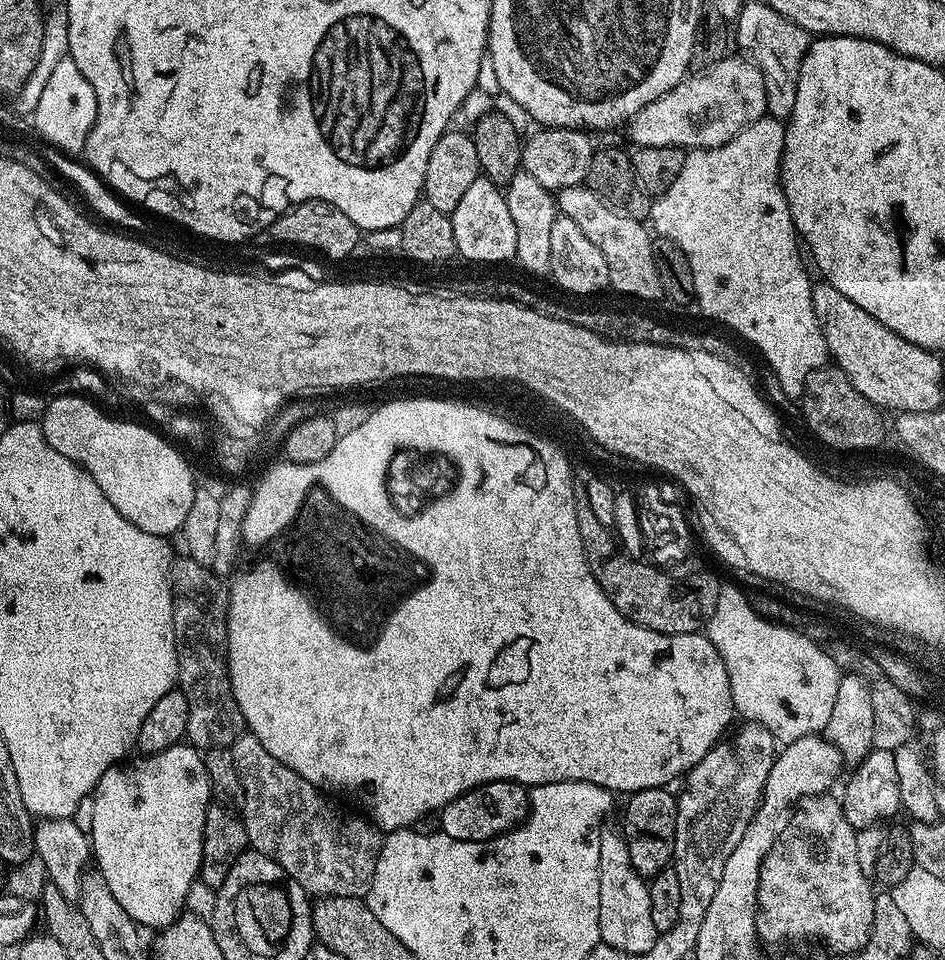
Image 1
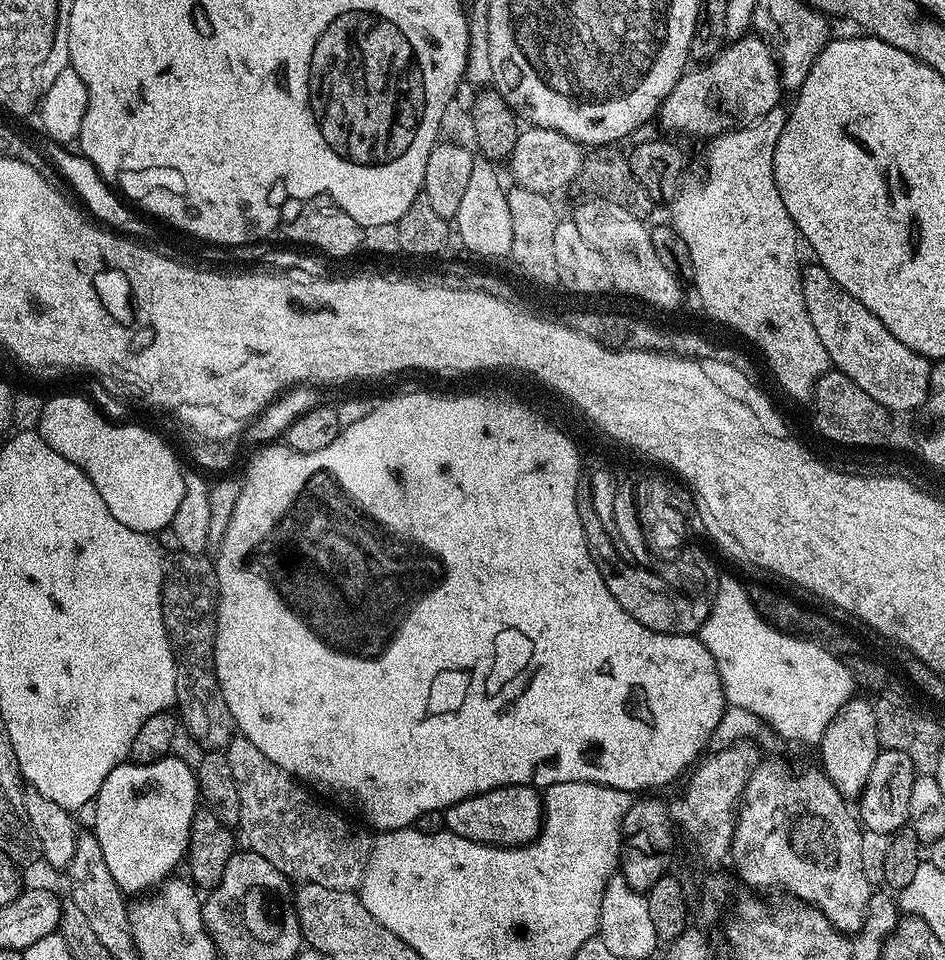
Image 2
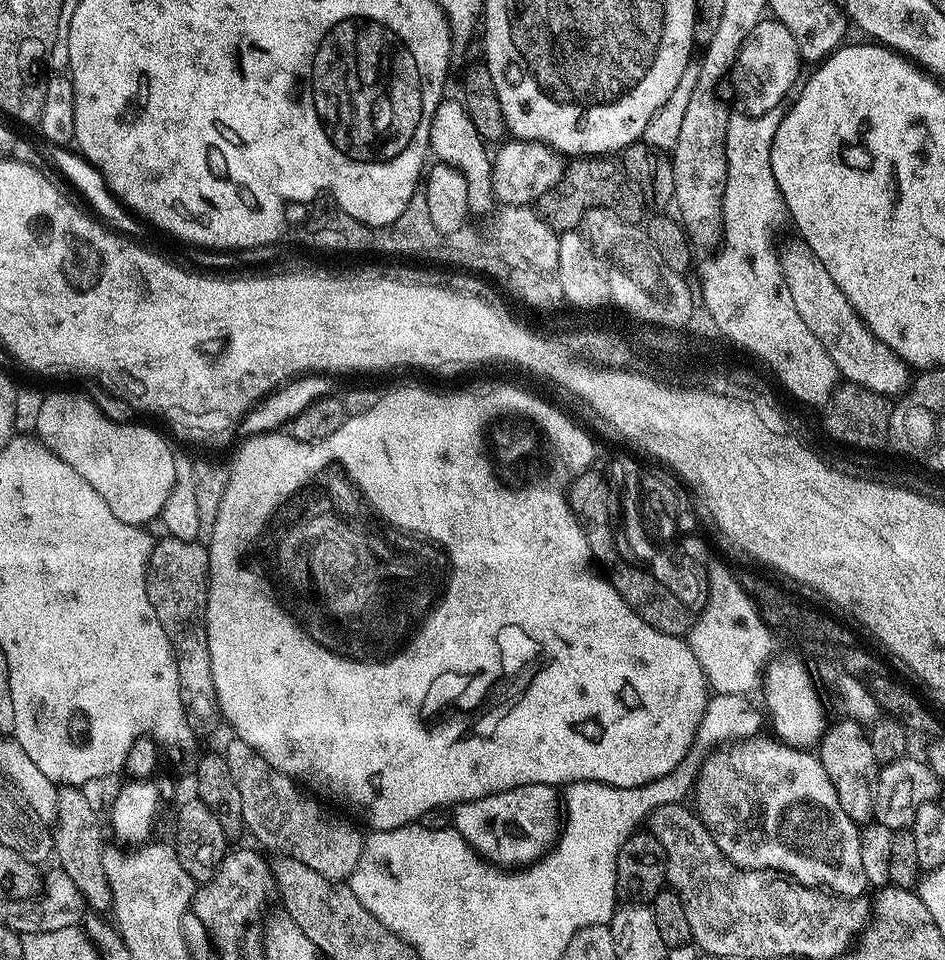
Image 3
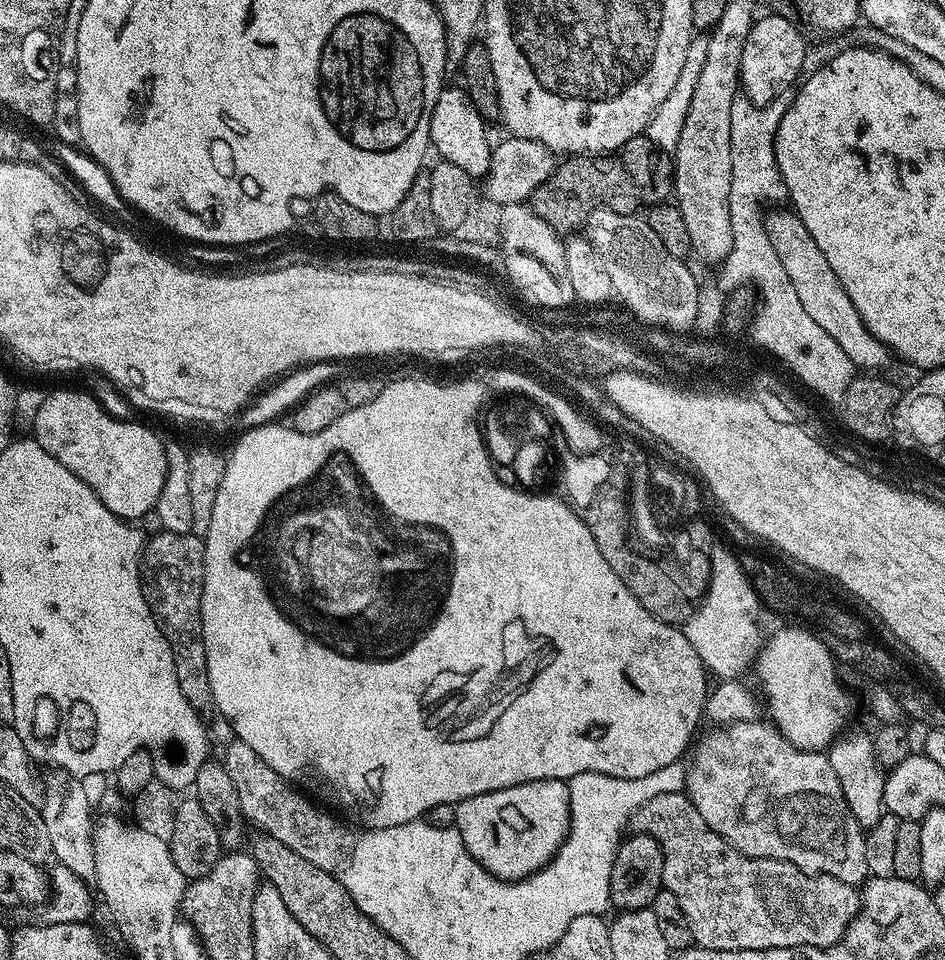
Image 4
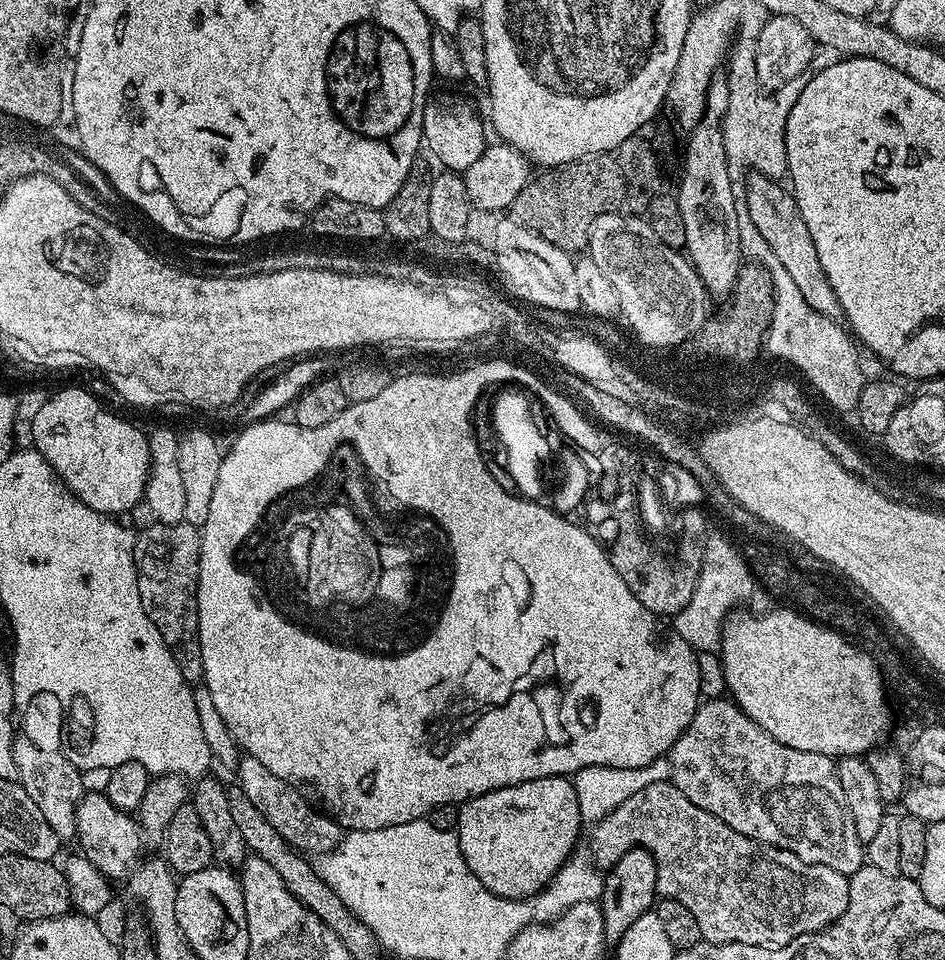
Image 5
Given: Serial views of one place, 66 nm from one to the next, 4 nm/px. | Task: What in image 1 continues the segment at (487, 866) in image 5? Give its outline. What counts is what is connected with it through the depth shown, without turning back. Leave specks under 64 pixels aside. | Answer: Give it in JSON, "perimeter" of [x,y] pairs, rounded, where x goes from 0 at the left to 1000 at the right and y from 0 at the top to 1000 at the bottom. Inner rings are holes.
{"perimeter":[[[524,813],[490,825],[486,831],[466,843],[466,866],[486,875],[522,875],[532,867],[540,867],[547,861],[560,845],[561,825],[556,818],[539,813]]]}

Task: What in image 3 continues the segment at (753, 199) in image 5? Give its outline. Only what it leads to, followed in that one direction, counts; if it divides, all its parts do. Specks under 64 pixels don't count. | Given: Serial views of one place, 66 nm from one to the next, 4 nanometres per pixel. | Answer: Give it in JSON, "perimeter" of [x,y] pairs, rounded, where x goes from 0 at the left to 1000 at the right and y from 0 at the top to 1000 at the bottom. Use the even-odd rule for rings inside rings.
{"perimeter":[[[842,252],[839,258],[829,259],[826,275],[832,290],[832,298],[836,298],[836,310],[840,310],[840,320],[843,321],[844,327],[849,327],[849,333],[861,344],[861,352],[866,352],[866,356],[870,356],[870,360],[876,366],[878,373],[884,376],[886,389],[889,389],[896,399],[907,400],[916,406],[925,406],[931,413],[948,415],[960,408],[963,403],[961,376],[948,369],[942,360],[938,360],[938,356],[933,356],[914,338],[902,316],[895,310],[895,306],[891,306],[891,302],[887,302],[887,294],[883,294],[883,290],[878,290],[878,284],[874,281],[874,277],[870,277],[870,273],[866,273],[866,265],[861,265],[861,260],[857,260],[854,254]]]}

